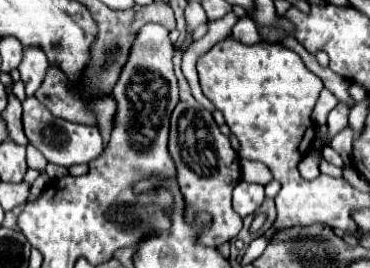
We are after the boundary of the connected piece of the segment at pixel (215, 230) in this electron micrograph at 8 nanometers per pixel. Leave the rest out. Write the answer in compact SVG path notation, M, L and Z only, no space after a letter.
M175 69L179 81L179 103L171 115L171 133L169 133L169 151L177 165L177 181L185 199L185 221L193 221L197 213L211 215L211 223L201 229L197 235L199 245L219 247L237 237L241 231L241 217L231 207L231 191L241 179L239 157L233 151L229 139L219 131L213 115L195 101L191 95L189 83L183 77L181 69Z

